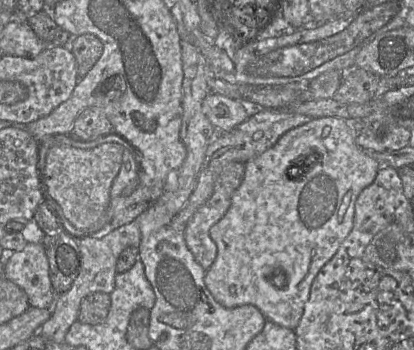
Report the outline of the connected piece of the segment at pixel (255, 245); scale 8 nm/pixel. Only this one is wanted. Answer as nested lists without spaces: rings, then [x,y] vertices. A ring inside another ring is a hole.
[[[326,116],[312,119],[305,124],[290,129],[271,148],[247,161],[244,165],[244,176],[240,186],[232,195],[230,207],[226,214],[209,231],[210,237],[217,246],[217,255],[213,264],[206,271],[204,277],[205,286],[213,298],[226,308],[251,304],[260,310],[266,320],[294,330],[299,323],[304,305],[309,298],[313,280],[320,269],[334,256],[341,243],[352,230],[355,202],[361,191],[374,181],[379,170],[379,163],[356,144],[353,125],[350,121]],[[276,269],[283,270],[287,276],[287,285],[283,288],[275,287],[269,279],[270,274]]]

